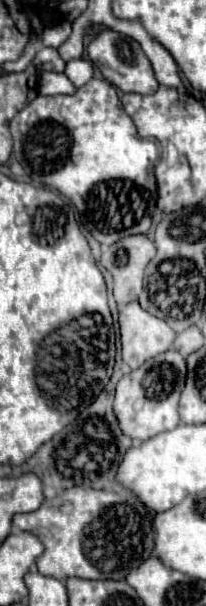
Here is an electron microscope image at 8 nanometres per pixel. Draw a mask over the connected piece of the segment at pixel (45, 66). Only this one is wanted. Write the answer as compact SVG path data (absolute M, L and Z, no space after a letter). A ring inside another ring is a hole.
M42 47L36 57L34 57L34 67L38 71L64 71L64 61L62 57L58 55L56 49L50 49L50 47Z

